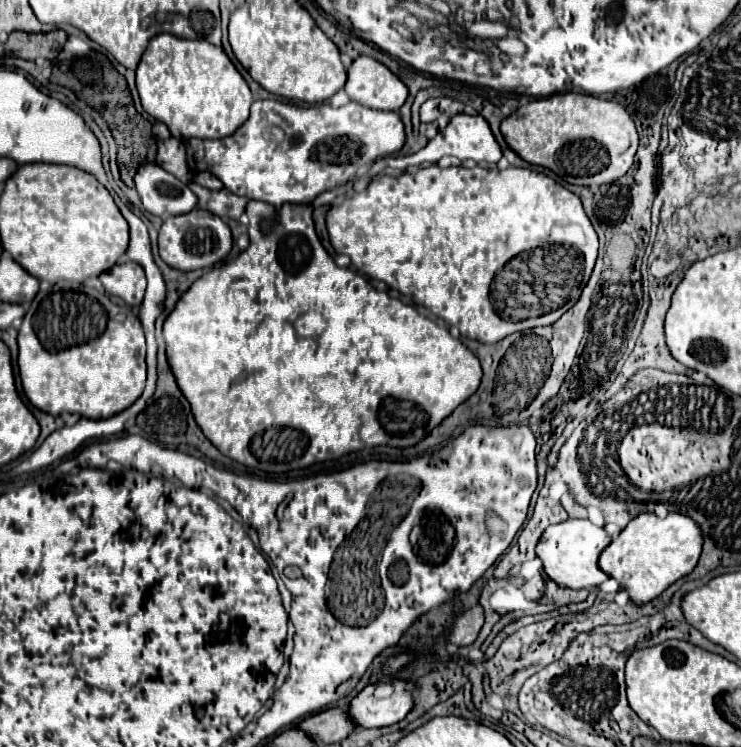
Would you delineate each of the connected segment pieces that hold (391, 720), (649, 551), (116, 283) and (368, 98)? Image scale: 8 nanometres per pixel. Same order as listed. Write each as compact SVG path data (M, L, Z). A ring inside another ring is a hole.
M395 678L391 680L391 686L395 688L391 696L375 696L375 690L379 684L371 684L363 688L349 706L351 718L365 728L381 728L401 722L413 708L413 690L415 682Z
M639 514L603 550L599 568L621 584L621 590L629 594L629 600L635 606L643 606L661 596L663 590L697 566L701 546L701 530L691 518L683 514L667 514L665 518L657 518L655 514ZM621 578L627 582L621 582Z
M119 262L99 276L107 294L119 296L127 306L139 306L145 294L145 272L135 262Z
M371 56L353 60L343 90L349 100L385 112L397 112L407 100L407 86L385 64Z

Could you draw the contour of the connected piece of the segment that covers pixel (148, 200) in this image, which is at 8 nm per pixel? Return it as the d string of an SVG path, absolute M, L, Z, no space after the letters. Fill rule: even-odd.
M157 164L139 166L133 182L143 208L155 216L179 216L197 206L197 198L189 186Z

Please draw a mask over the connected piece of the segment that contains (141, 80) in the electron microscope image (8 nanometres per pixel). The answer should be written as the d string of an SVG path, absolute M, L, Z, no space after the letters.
M173 34L151 38L137 66L137 92L147 114L165 122L177 138L225 138L247 118L251 90L223 48L205 40L183 40Z

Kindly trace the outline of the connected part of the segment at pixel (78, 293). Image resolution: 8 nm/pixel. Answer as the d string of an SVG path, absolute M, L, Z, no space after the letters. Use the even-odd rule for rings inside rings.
M59 280L55 284L51 284L45 292L37 292L37 296L33 298L27 316L23 318L23 324L19 328L19 376L21 376L21 384L23 384L23 392L29 398L29 402L47 412L47 414L63 414L63 412L71 412L71 414L79 414L85 418L111 418L119 412L123 412L127 406L131 406L131 402L135 402L139 398L139 394L143 392L145 386L145 336L143 336L143 328L139 318L127 308L127 306L117 306L113 304L103 292L95 290L95 288L87 288L81 282L69 282L69 280Z

